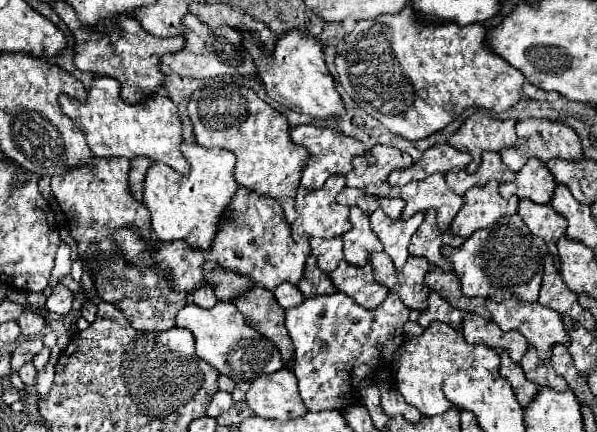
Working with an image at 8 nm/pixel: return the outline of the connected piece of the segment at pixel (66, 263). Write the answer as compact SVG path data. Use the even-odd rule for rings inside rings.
M61 243L59 245L59 249L57 249L57 257L55 257L55 267L53 267L53 271L51 271L51 277L49 277L49 283L59 283L65 275L69 275L69 271L71 271L71 261L69 261L69 253L71 253L71 249L65 245L65 243Z

